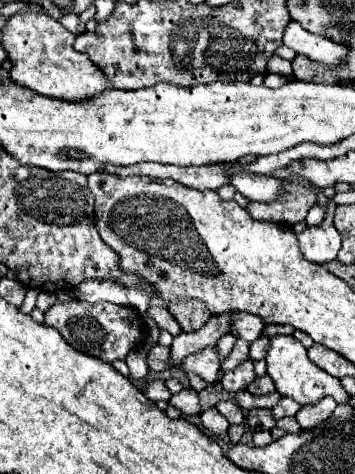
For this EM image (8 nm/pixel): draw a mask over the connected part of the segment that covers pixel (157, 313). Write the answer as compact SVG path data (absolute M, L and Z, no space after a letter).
M152 298L150 316L156 320L156 324L158 324L162 330L170 332L172 336L176 336L176 334L182 332L182 330L180 330L180 324L172 318L172 314L170 314L166 308L160 308L160 298Z

